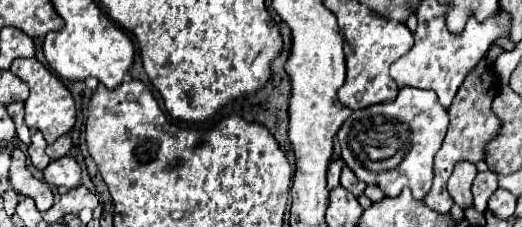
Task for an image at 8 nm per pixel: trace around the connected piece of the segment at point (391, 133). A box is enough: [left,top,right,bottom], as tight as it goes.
[337,86,449,200]

